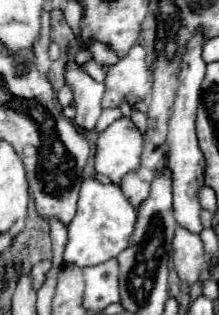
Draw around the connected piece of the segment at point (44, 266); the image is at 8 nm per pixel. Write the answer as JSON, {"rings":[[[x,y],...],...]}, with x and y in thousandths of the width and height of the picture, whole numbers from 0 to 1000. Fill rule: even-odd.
{"rings":[[[178,829],[169,841],[151,841],[142,854],[142,879],[151,879],[151,905],[178,917],[205,898],[205,879],[233,854],[233,829]]]}

